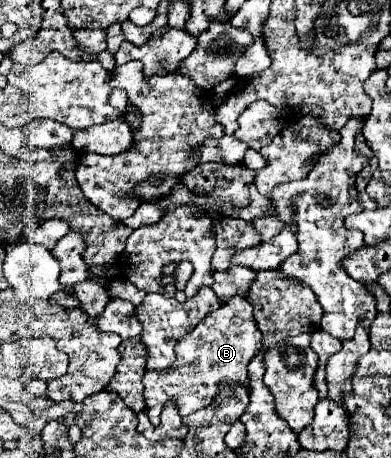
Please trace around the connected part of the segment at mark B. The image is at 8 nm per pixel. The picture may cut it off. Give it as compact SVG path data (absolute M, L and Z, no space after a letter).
M235 295L219 309L211 311L191 333L179 339L177 343L177 361L167 371L153 371L143 375L145 385L145 403L149 407L149 419L153 425L159 423L159 413L163 411L169 399L175 399L181 415L191 415L197 409L207 407L211 399L219 393L219 381L225 383L247 383L247 363L259 351L261 331L253 317L251 303Z

